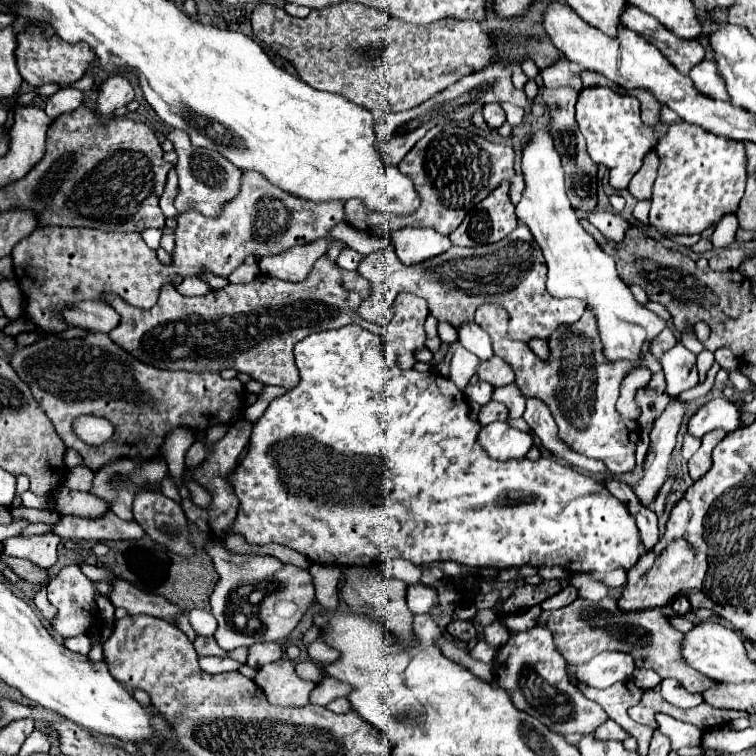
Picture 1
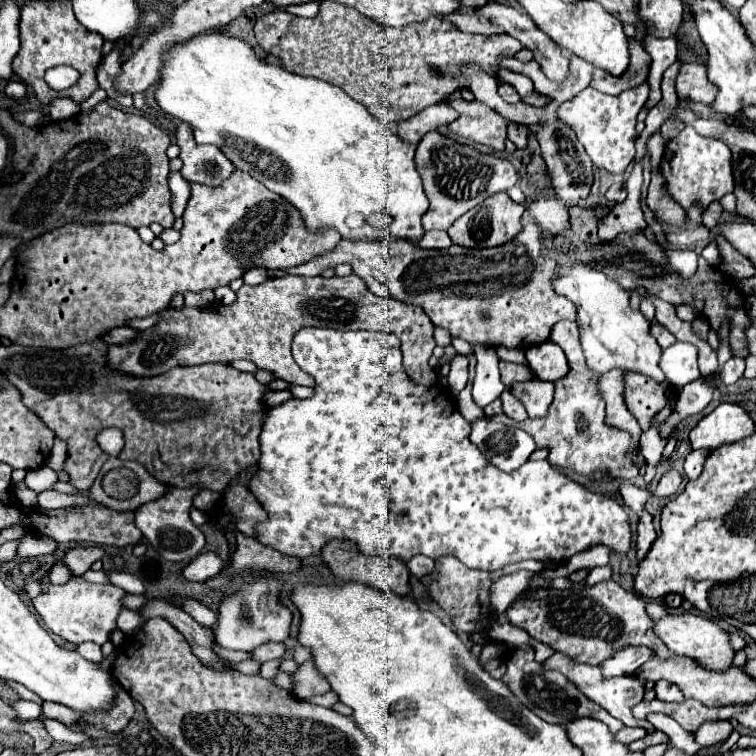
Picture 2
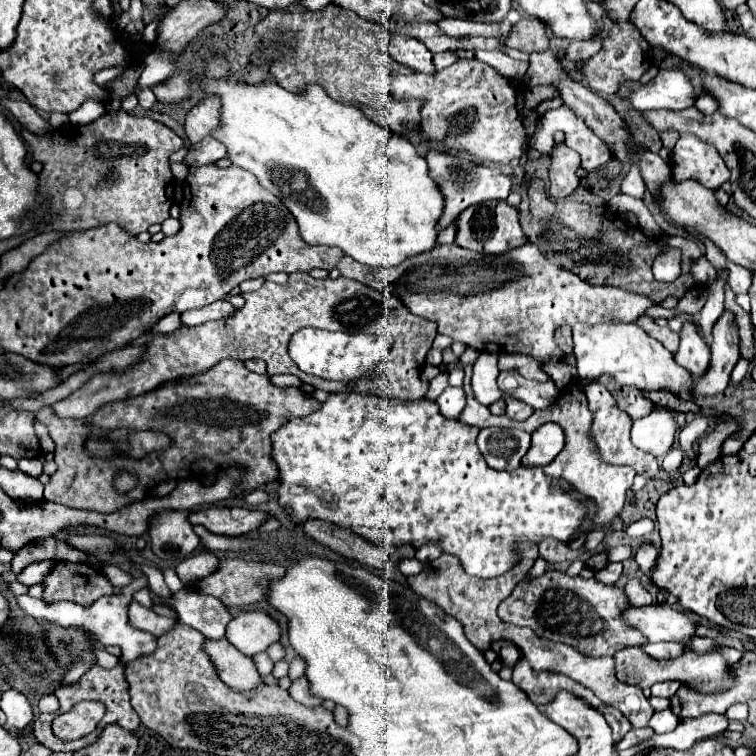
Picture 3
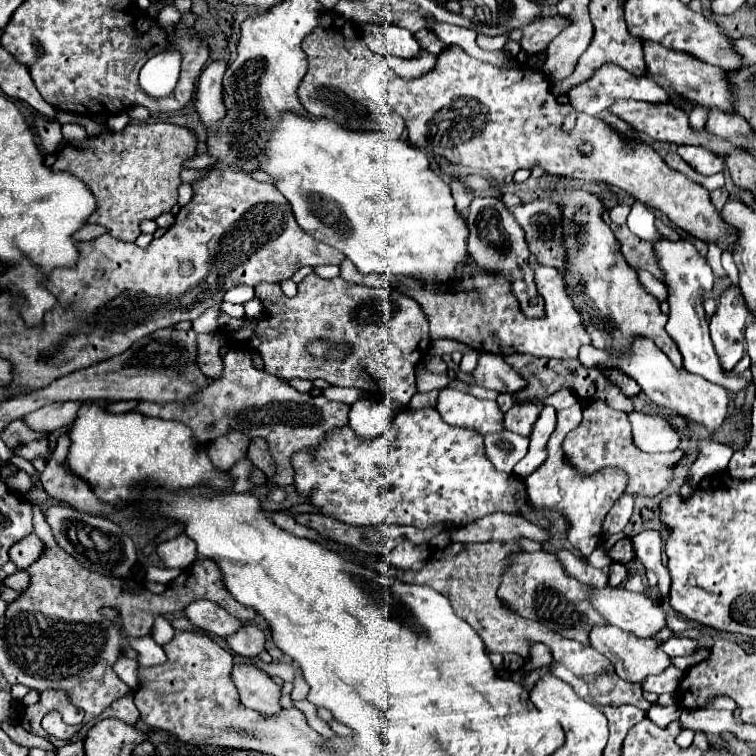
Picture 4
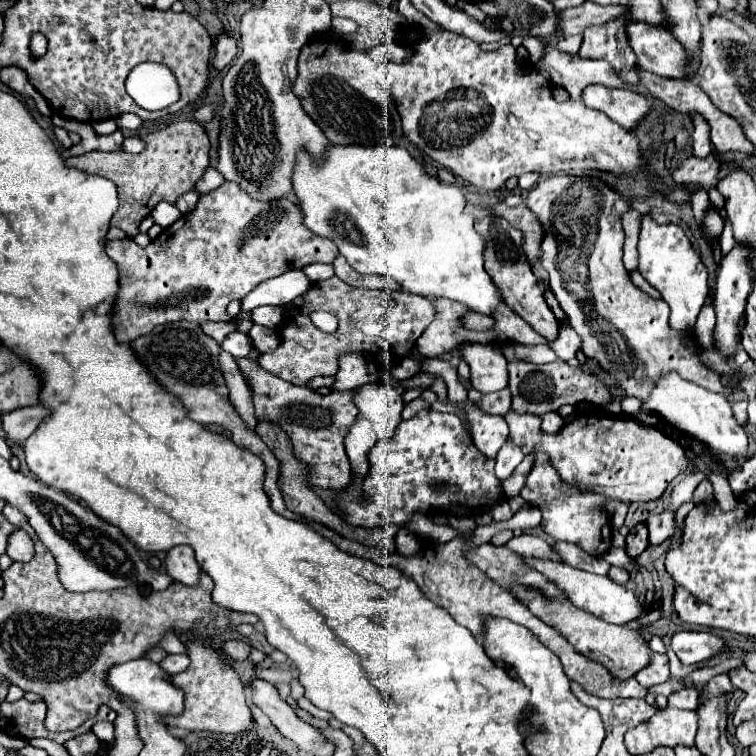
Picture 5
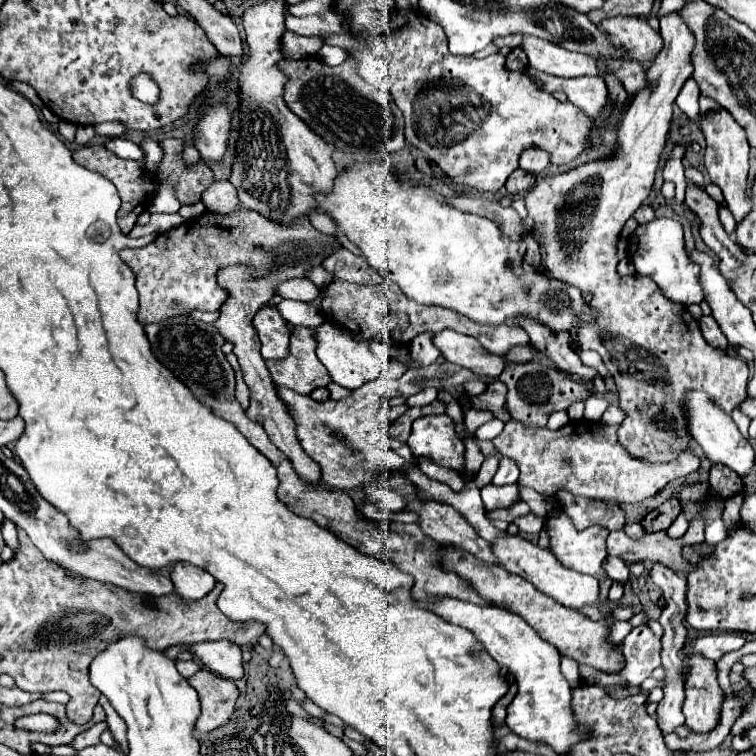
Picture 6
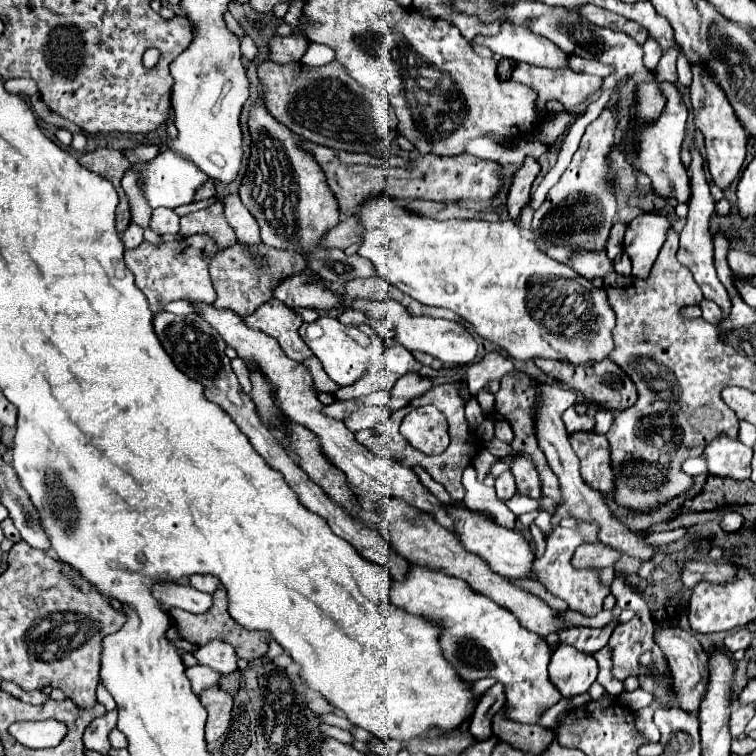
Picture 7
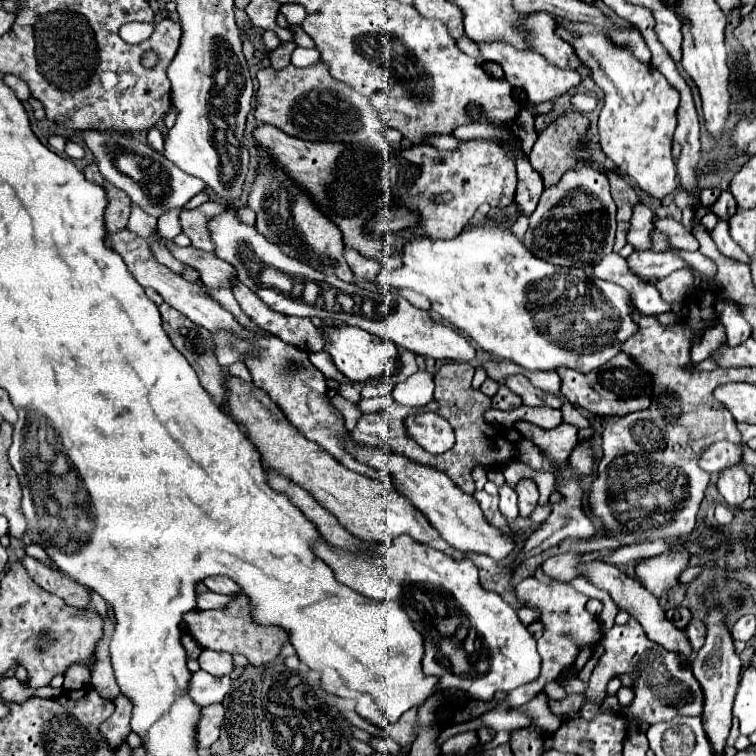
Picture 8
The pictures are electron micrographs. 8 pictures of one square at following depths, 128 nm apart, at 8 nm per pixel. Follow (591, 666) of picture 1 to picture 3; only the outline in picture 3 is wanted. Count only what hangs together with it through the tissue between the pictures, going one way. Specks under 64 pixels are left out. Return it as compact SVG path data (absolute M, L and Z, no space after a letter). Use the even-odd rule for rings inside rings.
M656 642L656 644L646 644L644 654L648 654L650 658L662 660L662 658L674 658L678 654L682 654L682 646L678 646L676 642Z

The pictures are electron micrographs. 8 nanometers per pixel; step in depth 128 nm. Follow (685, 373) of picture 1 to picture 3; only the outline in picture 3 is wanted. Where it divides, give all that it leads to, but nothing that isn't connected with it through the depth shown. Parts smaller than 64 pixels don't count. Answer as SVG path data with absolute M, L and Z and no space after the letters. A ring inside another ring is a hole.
M686 324L684 330L680 332L680 346L674 352L674 360L682 368L686 368L694 378L706 372L710 362L710 348L700 338L696 326Z

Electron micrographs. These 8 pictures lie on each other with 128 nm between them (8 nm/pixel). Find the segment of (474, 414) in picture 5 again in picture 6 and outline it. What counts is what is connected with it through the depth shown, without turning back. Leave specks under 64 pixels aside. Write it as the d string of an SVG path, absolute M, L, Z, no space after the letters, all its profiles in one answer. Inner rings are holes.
M494 418L494 420L482 424L482 426L476 430L476 438L478 438L478 440L488 440L488 442L492 442L492 440L502 432L502 428L504 428L504 422L500 422L500 420ZM486 456L486 460L482 462L480 472L478 472L478 474L476 474L476 478L474 478L476 486L478 486L478 488L482 488L482 486L490 484L490 482L492 482L492 478L494 478L494 470L496 470L496 468L498 468L498 458L496 458L496 456Z

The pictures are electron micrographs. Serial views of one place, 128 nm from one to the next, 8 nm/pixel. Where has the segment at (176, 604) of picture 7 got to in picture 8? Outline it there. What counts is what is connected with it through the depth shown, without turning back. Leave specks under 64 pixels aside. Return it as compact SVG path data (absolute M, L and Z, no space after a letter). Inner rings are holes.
M204 592L204 594L196 596L198 610L222 608L222 606L226 606L226 602L230 602L230 596L222 596L222 594L214 594L214 592Z

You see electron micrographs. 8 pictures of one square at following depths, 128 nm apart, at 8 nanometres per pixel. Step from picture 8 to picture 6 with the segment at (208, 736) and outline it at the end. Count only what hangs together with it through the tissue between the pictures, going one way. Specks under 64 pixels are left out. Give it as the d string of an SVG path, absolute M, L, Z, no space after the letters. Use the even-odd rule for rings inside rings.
M200 668L192 678L188 678L188 682L198 692L202 708L196 720L196 728L200 732L210 732L228 722L240 696L236 684L228 678L216 676L206 668Z

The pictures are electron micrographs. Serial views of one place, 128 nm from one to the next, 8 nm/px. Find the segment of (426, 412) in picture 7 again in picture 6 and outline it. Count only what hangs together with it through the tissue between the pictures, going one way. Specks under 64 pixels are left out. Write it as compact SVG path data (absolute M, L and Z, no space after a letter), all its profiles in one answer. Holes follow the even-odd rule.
M422 416L412 422L411 434L406 444L414 460L428 458L434 464L460 472L466 476L466 462L464 462L464 442L456 434L456 424L450 416Z

